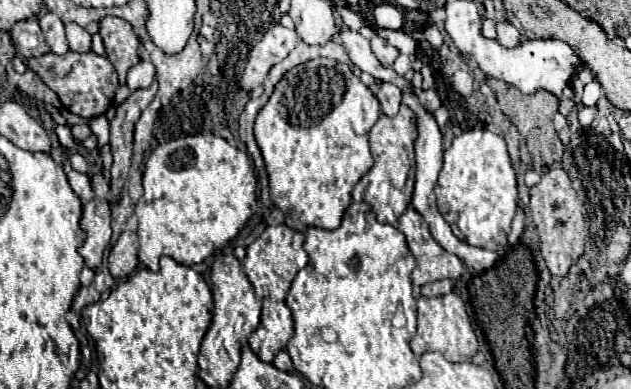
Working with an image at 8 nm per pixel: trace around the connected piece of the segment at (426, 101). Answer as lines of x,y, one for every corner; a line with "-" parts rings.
422,90
418,97
420,104
431,113
442,106
442,102
436,90

